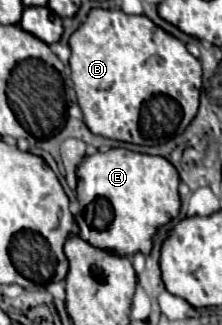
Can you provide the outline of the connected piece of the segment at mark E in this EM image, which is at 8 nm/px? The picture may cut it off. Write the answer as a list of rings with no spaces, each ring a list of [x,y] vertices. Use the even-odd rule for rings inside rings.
[[[125,148],[97,152],[83,160],[77,178],[77,200],[81,200],[81,216],[89,230],[83,240],[99,250],[117,256],[137,252],[147,256],[153,250],[153,236],[159,226],[179,214],[179,174],[161,156],[137,154]]]

